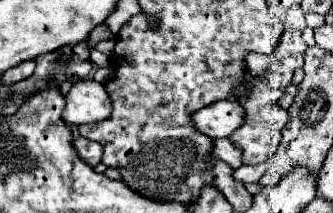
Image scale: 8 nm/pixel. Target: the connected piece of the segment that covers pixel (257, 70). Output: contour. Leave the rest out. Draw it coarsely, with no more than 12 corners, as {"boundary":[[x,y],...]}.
{"boundary":[[248,55],[248,71],[264,77],[272,65],[270,57]]}

